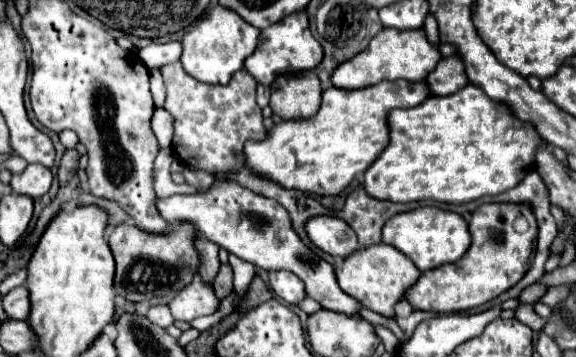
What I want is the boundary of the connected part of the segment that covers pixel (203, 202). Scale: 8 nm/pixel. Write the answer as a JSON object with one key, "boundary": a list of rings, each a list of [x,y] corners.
{"boundary":[[[219,180],[209,192],[197,192],[197,194],[177,194],[159,200],[157,198],[157,210],[161,216],[173,224],[173,222],[191,222],[197,226],[197,230],[215,242],[217,246],[229,250],[231,254],[263,268],[263,270],[289,270],[297,274],[303,284],[307,296],[317,300],[323,308],[343,314],[359,314],[363,308],[359,300],[345,294],[337,280],[333,266],[319,258],[309,246],[305,246],[299,236],[293,232],[289,224],[289,216],[281,204],[275,200],[269,200],[265,196],[259,196],[243,186],[239,186],[233,180]]]}

